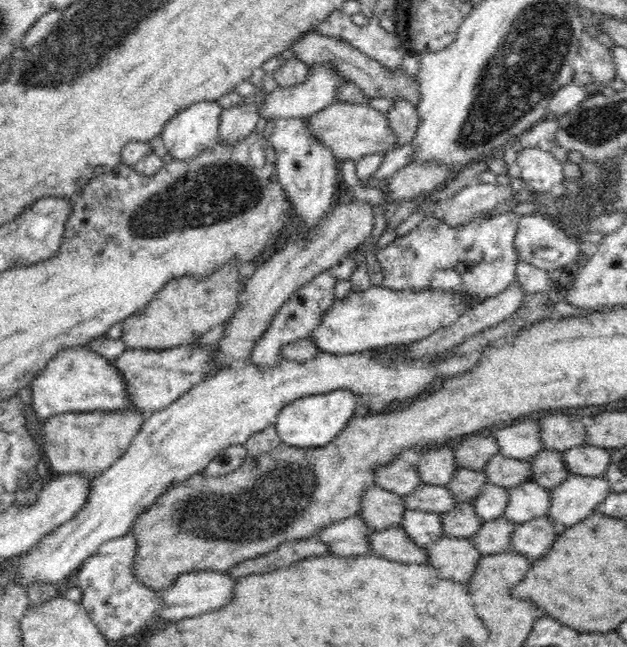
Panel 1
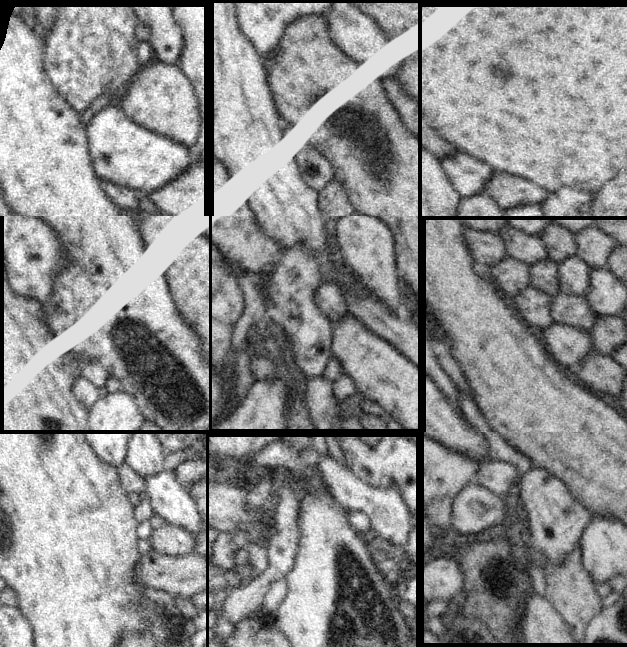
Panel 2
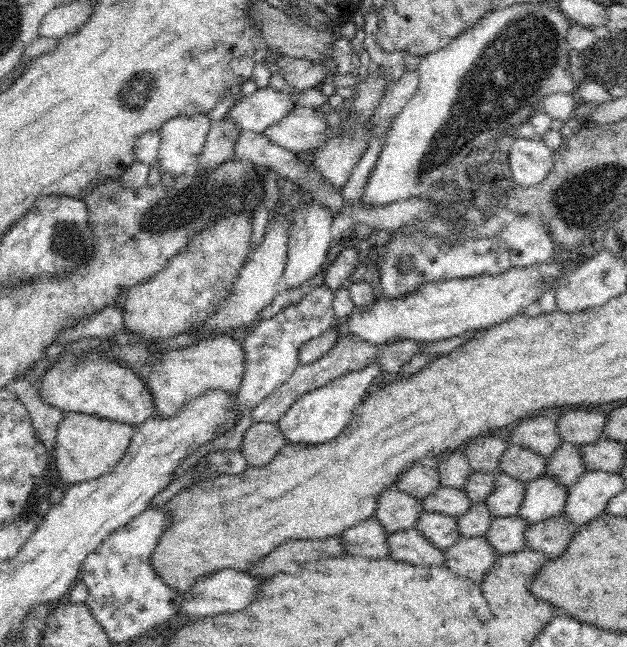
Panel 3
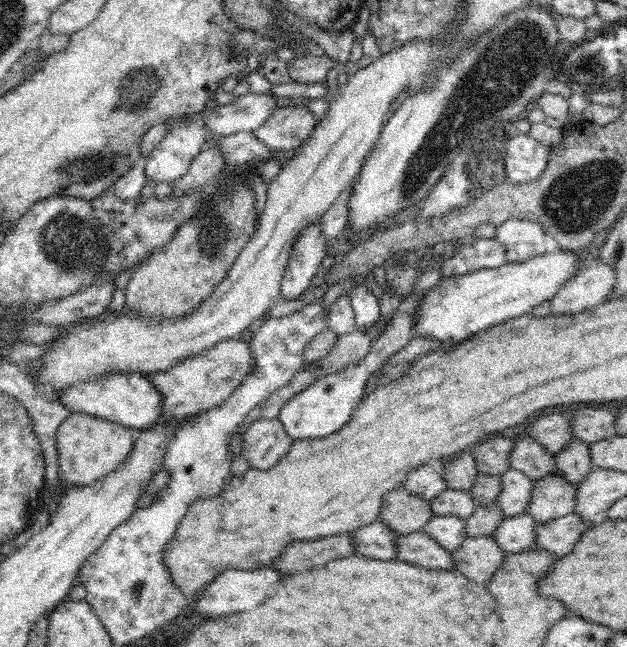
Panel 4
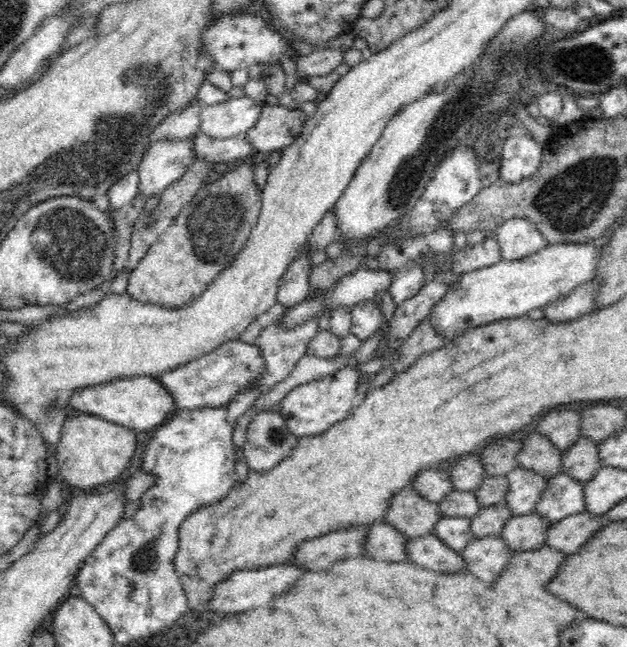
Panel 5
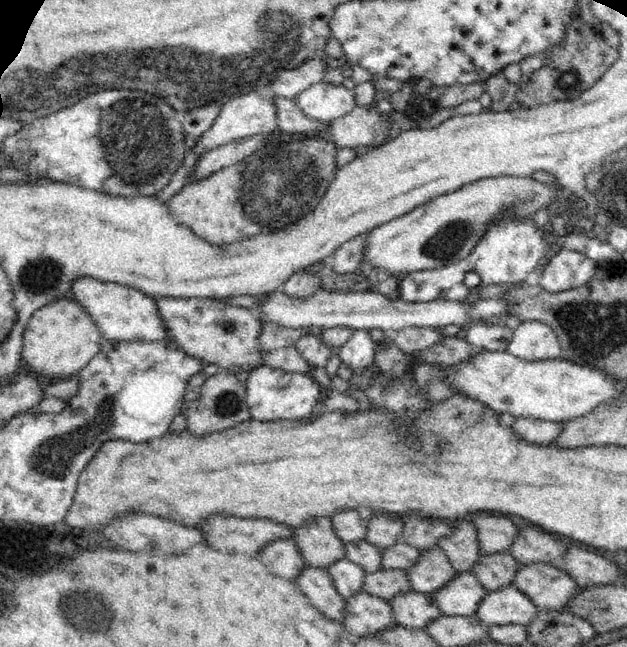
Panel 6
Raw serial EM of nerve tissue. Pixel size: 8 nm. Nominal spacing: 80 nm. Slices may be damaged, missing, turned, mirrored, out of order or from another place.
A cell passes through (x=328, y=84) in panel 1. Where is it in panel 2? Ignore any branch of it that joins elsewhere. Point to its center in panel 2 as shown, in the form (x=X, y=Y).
(x=170, y=501)

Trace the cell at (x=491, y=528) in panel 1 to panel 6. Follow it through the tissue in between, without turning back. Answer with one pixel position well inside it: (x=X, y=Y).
(x=412, y=611)

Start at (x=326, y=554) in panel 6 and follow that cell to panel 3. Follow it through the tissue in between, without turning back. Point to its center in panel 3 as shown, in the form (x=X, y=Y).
(x=397, y=511)

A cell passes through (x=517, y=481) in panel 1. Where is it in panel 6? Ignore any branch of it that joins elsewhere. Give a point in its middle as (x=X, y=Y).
(x=462, y=548)

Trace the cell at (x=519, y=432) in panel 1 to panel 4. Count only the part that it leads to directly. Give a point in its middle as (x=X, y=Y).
(x=554, y=431)

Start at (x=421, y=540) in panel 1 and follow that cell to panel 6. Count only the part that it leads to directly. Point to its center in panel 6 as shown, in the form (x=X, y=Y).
(x=348, y=577)

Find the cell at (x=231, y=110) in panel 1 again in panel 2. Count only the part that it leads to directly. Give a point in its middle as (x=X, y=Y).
(x=146, y=454)

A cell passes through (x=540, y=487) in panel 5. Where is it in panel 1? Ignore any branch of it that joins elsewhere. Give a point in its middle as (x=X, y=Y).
(x=492, y=502)

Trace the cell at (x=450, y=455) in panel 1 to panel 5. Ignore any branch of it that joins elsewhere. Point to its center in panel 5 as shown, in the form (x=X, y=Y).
(x=466, y=474)

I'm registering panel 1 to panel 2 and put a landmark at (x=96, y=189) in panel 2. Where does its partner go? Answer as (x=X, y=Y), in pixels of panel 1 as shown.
(x=73, y=334)

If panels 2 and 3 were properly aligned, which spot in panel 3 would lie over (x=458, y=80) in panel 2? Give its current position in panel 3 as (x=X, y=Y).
(x=300, y=615)

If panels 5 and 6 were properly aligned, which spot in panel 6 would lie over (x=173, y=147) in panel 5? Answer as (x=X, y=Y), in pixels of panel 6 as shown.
(x=271, y=102)

